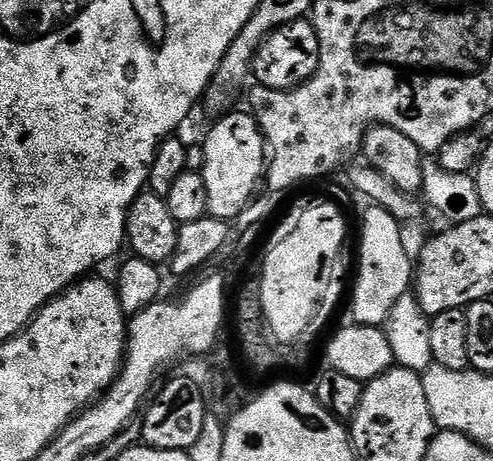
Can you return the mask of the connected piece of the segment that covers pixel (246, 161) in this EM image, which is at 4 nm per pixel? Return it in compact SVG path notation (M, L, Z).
M231 111L221 117L215 123L218 125L204 139L201 174L204 186L208 186L208 213L227 222L237 221L239 214L254 199L268 167L266 140L258 129L258 123L249 111L238 111Z

